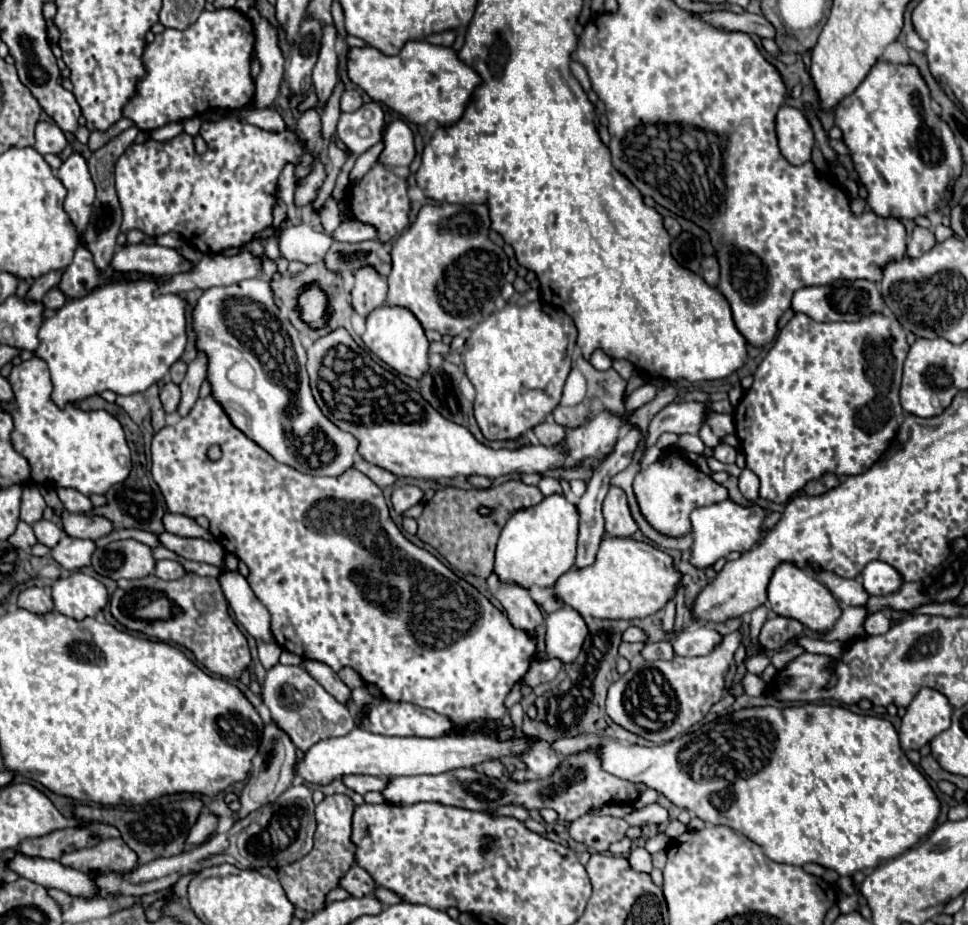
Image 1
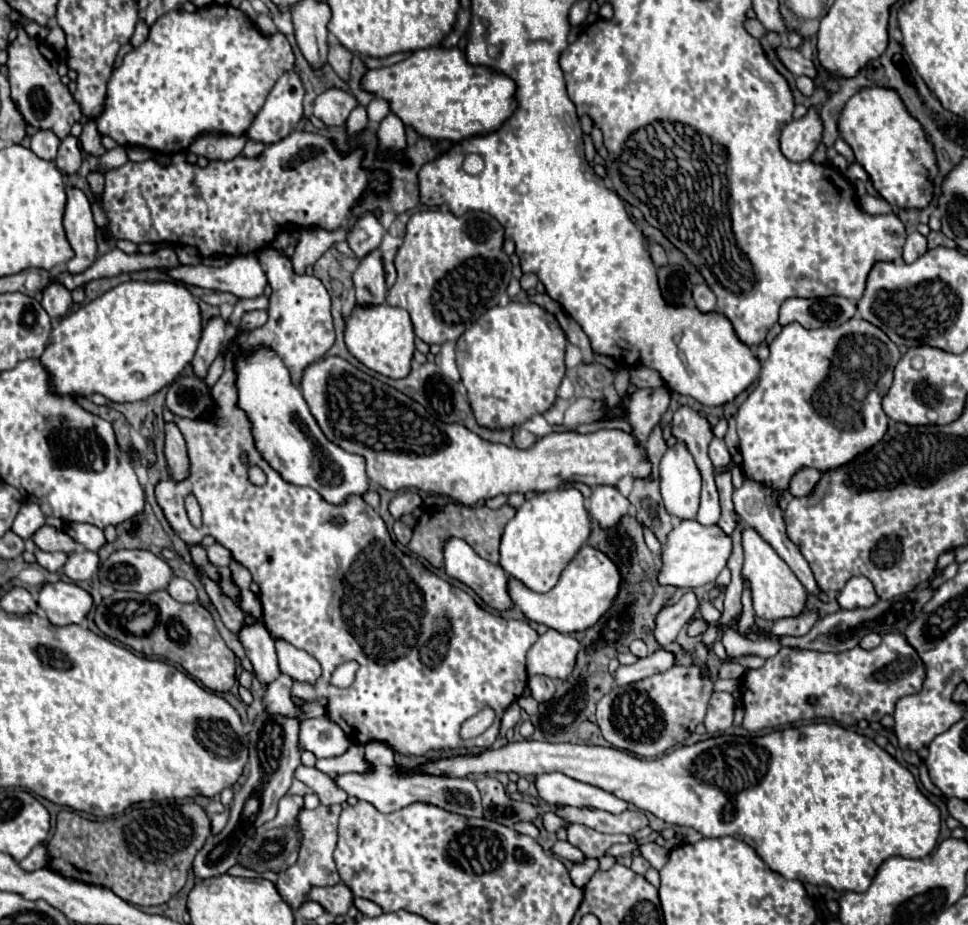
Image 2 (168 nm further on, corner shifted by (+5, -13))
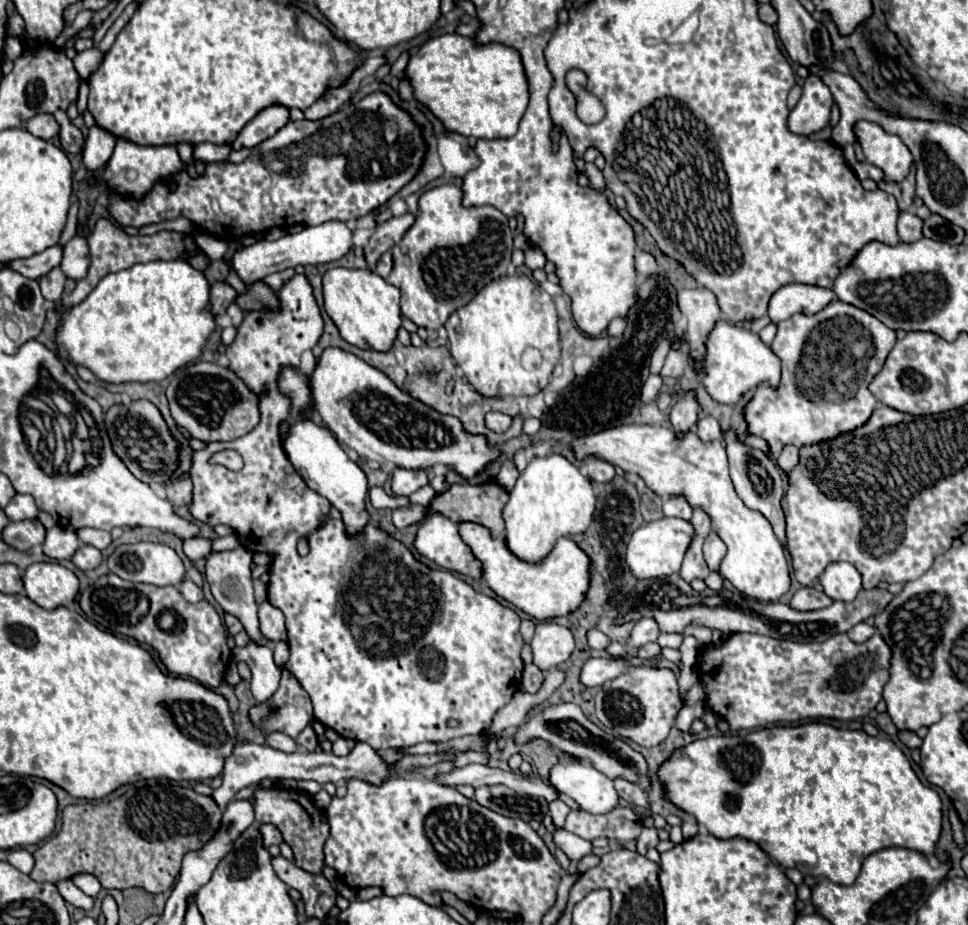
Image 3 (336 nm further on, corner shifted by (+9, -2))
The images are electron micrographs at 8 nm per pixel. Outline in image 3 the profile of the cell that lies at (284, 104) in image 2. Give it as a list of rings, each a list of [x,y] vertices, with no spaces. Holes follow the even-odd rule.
[[[284,106],[264,108],[256,118],[252,118],[242,128],[242,132],[238,134],[238,138],[232,142],[232,148],[234,150],[254,148],[260,142],[264,142],[266,138],[274,136],[286,122],[288,122],[288,108],[284,108]]]

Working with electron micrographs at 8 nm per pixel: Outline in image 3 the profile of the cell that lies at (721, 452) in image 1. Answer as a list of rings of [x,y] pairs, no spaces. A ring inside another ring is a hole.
[[[712,416],[700,418],[700,420],[696,422],[696,434],[698,434],[700,440],[704,440],[704,442],[710,442],[710,440],[720,438],[720,424],[718,424],[718,420],[712,418]]]

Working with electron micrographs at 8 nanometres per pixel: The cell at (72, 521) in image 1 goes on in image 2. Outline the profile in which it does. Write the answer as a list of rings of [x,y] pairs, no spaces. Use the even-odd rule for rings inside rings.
[[[44,525],[40,527],[32,541],[36,543],[36,547],[40,547],[42,551],[64,551],[64,553],[72,553],[78,549],[78,543],[64,531],[60,529],[54,529],[50,525]]]

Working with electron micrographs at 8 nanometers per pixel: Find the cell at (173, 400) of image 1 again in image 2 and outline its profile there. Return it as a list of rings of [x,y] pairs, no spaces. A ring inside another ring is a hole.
[[[166,421],[164,435],[166,435],[166,461],[170,473],[174,479],[184,479],[188,475],[188,455],[184,437],[180,435],[180,429],[176,427],[174,421]]]

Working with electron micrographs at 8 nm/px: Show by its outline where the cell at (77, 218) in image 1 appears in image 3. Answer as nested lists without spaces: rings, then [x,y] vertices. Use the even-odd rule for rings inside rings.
[[[74,236],[66,246],[64,246],[64,258],[62,258],[62,272],[72,278],[72,280],[82,280],[88,274],[88,244],[82,236]]]

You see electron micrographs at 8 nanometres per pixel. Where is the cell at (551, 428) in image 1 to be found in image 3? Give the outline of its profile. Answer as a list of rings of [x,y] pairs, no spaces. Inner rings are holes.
[[[488,412],[488,414],[484,416],[484,424],[486,424],[486,428],[492,430],[492,432],[504,432],[504,430],[510,428],[512,418],[506,416],[506,414],[500,414],[500,412]]]

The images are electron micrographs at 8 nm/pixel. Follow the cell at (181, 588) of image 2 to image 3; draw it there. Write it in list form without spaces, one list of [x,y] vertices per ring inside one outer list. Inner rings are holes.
[[[186,578],[186,580],[180,584],[180,592],[182,592],[182,596],[184,596],[188,602],[200,602],[200,600],[204,600],[202,588],[198,588],[190,578]]]

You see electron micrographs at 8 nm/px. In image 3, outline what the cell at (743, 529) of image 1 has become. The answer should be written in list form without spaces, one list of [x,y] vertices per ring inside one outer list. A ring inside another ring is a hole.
[[[660,518],[656,522],[648,522],[636,528],[636,532],[632,532],[626,548],[626,566],[630,568],[632,576],[636,576],[638,580],[670,576],[680,570],[680,564],[690,540],[692,540],[692,524],[686,520]]]

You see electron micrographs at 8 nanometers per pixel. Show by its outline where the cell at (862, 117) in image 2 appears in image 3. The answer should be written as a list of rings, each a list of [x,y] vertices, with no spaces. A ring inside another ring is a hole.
[[[862,120],[856,124],[856,136],[866,162],[882,168],[886,180],[900,182],[906,178],[912,166],[912,154],[896,134],[888,134],[878,124]]]

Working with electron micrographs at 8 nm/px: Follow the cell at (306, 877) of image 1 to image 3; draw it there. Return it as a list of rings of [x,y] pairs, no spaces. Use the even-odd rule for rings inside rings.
[[[258,788],[250,796],[250,802],[254,806],[254,816],[258,824],[274,824],[282,832],[284,842],[288,842],[294,850],[296,866],[306,872],[320,874],[324,866],[322,848],[328,838],[328,822],[324,814],[310,802],[310,798],[304,794],[298,794],[294,798],[284,798],[284,794],[274,788]]]

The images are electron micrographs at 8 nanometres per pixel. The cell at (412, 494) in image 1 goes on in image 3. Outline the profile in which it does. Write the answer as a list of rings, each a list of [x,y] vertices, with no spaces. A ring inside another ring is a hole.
[[[396,468],[392,476],[392,490],[398,496],[410,496],[418,488],[428,484],[428,476],[424,470],[408,470],[408,468]]]

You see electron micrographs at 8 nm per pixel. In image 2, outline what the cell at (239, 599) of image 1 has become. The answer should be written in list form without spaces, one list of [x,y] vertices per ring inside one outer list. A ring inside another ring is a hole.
[[[258,621],[244,623],[244,627],[240,627],[240,631],[236,635],[246,651],[246,657],[254,665],[256,677],[264,685],[274,681],[280,675],[280,669],[278,669],[278,659],[276,659],[276,647],[274,647],[274,641],[270,639],[266,627]]]

